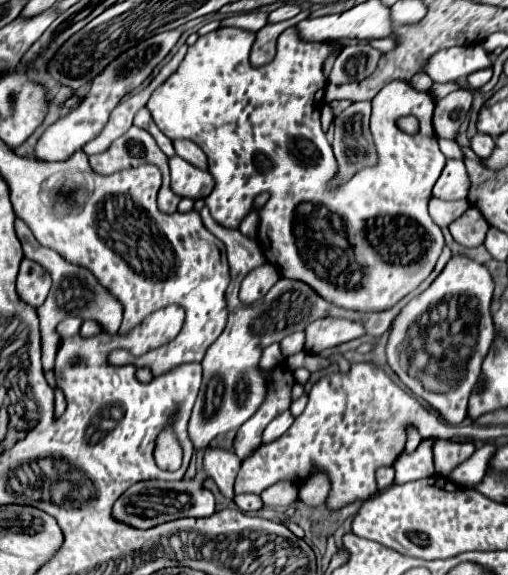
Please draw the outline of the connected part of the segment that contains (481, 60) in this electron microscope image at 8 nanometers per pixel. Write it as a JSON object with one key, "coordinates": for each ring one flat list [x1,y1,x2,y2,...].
{"coordinates":[[472,44,440,50,424,72,434,82,456,82,466,80,466,76,484,68,492,68,492,58,480,44]]}

